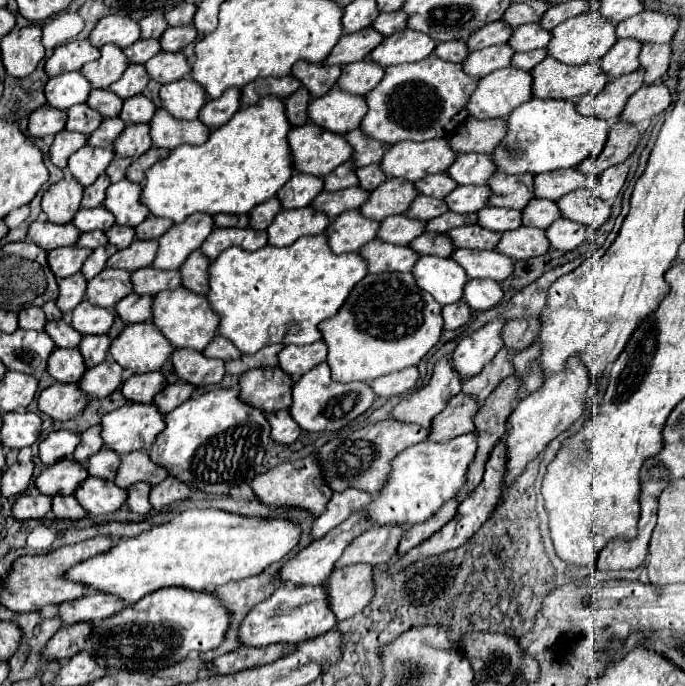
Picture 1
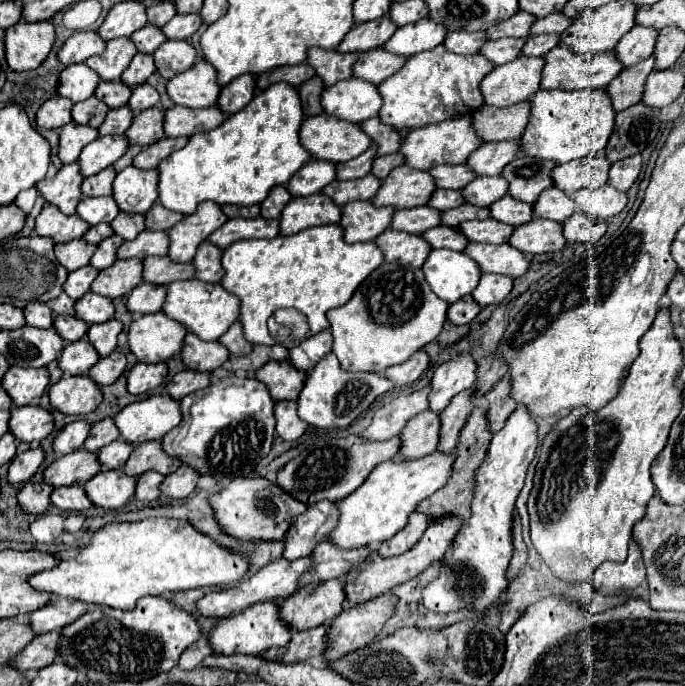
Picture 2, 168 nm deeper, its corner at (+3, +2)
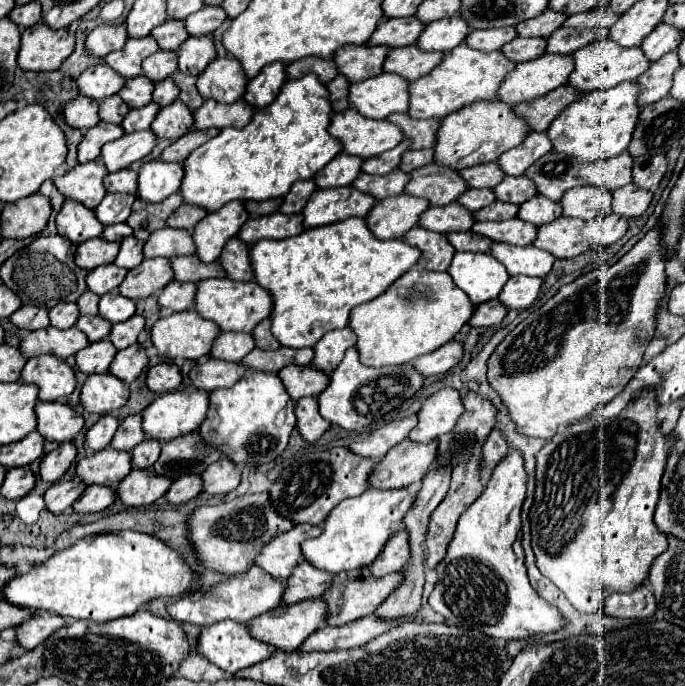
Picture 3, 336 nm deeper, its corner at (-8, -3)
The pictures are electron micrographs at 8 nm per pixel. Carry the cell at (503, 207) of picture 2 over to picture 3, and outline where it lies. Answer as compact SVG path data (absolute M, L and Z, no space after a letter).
M545 196L529 198L525 204L519 206L519 212L517 212L517 218L531 222L533 226L543 226L547 222L553 222L559 216L561 216L559 202L547 200Z

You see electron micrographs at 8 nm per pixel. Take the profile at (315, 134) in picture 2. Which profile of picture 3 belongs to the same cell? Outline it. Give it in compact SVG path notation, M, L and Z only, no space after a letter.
M353 108L331 118L329 134L341 142L343 154L363 160L379 156L403 140L399 126L387 124L387 120L367 120Z

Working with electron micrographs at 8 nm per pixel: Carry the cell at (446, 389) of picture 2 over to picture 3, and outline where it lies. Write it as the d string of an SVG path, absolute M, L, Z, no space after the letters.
M441 388L431 394L419 410L419 424L409 432L409 440L431 442L451 432L463 414L463 394L457 388Z

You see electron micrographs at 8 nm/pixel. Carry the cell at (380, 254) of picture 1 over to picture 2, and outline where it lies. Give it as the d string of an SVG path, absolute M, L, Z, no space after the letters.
M388 227L376 239L376 245L384 251L386 261L412 265L412 267L422 267L432 251L432 247L428 247L428 243L424 243L422 235L396 231L392 227Z

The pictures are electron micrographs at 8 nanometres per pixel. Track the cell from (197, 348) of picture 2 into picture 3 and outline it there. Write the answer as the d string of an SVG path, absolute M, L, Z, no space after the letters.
M221 332L215 338L209 356L217 360L225 360L225 362L241 362L253 348L255 344L251 340L251 334Z

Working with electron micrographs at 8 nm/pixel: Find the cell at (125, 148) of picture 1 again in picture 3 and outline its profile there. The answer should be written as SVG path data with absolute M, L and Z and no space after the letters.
M175 100L167 108L159 110L157 118L151 124L151 130L157 138L179 140L181 136L185 136L189 132L189 126L193 126L191 110L183 102Z

